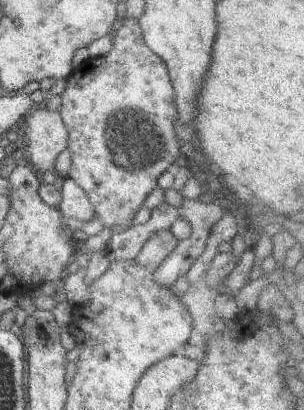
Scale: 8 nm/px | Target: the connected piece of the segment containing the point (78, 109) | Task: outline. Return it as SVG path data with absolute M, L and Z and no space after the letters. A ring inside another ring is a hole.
M125 18L122 26L116 32L114 38L114 46L108 54L88 59L74 70L74 74L67 79L66 90L62 95L63 107L60 108L59 116L64 122L69 137L68 150L72 155L72 166L68 175L74 180L90 198L95 209L94 218L99 219L103 224L111 229L115 226L129 227L133 224L135 214L143 208L143 203L147 197L158 187L157 181L161 175L176 162L176 158L180 156L180 147L182 143L176 136L177 111L175 108L175 95L173 85L169 80L169 73L165 63L145 44L138 18Z

